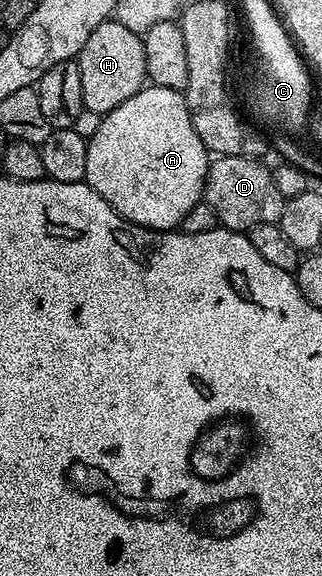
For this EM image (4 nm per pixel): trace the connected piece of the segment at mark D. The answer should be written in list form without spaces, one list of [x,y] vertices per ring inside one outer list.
[[[225,154],[209,161],[203,201],[214,208],[216,221],[223,229],[246,232],[254,228],[254,224],[279,223],[286,199],[278,192],[278,184],[274,184],[272,170],[262,163],[254,158]]]

